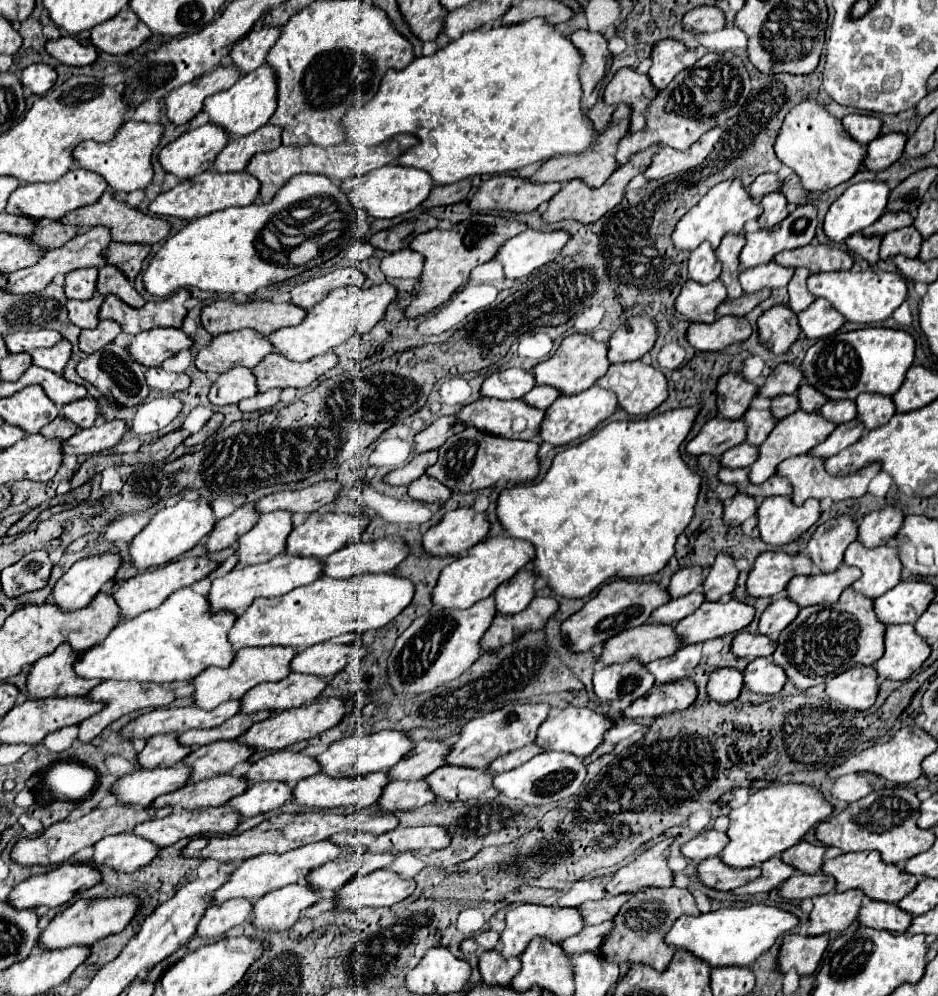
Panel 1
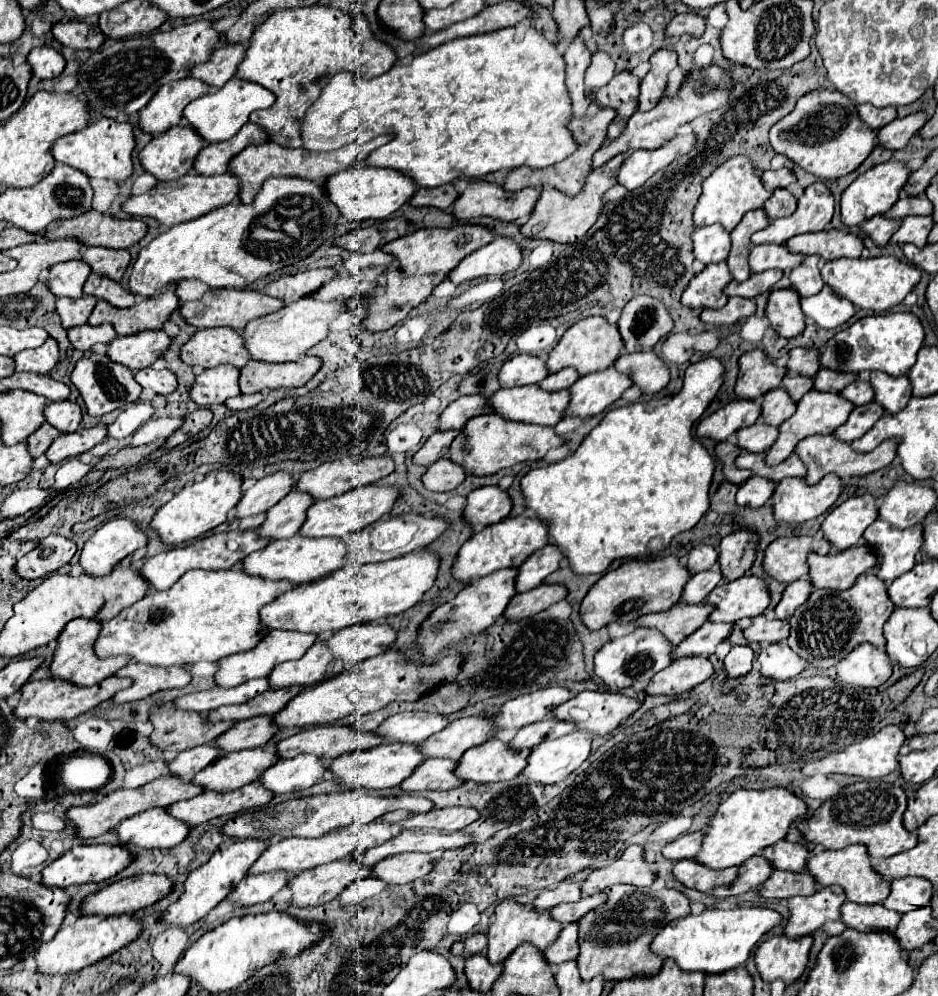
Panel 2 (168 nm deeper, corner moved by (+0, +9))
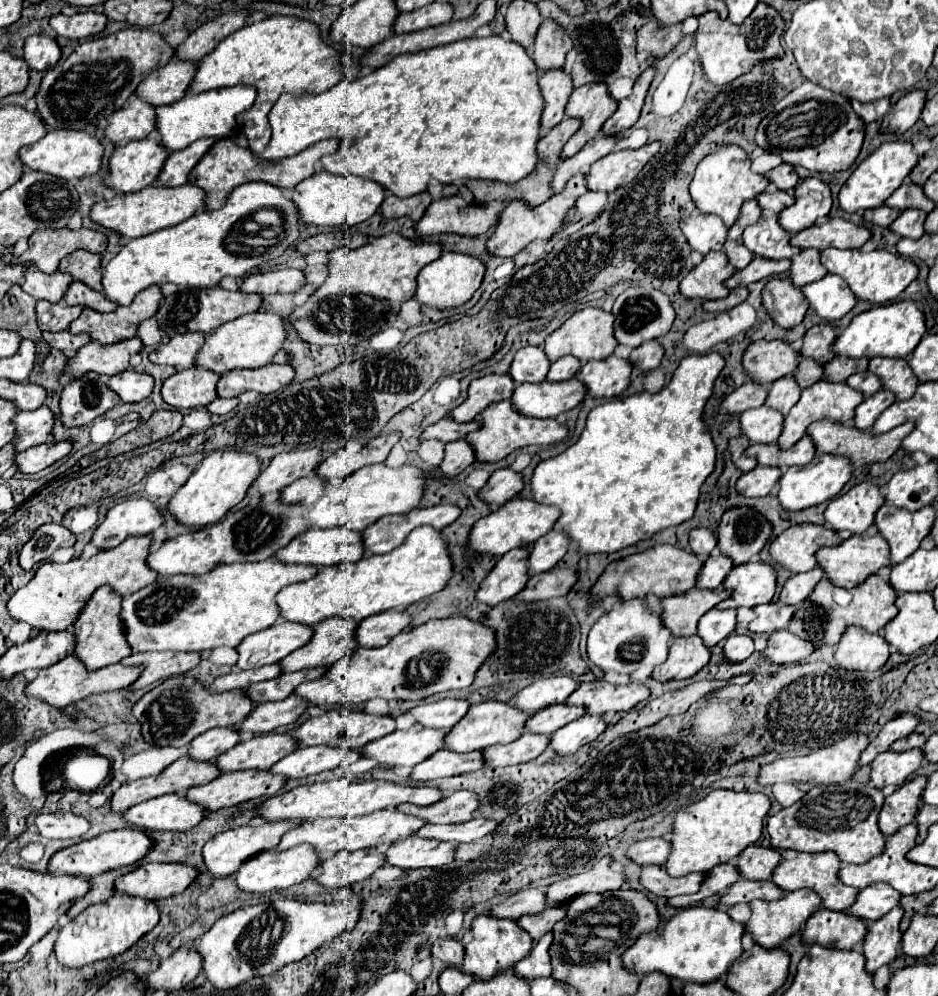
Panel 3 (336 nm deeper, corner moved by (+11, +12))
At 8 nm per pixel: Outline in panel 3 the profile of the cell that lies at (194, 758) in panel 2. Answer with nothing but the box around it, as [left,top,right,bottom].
[187,728,241,762]

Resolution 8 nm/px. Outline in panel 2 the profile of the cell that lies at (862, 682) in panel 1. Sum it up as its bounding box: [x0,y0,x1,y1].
[836,643,892,687]

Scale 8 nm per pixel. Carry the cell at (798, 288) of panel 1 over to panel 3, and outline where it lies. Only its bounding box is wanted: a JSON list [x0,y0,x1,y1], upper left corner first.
[789,250,825,288]

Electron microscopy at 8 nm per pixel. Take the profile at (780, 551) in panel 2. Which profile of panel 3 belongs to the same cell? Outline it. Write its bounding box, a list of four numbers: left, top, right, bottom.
[769,524,839,574]

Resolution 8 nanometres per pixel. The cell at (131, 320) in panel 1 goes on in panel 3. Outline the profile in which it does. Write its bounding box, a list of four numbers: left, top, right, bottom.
[71,286,163,344]

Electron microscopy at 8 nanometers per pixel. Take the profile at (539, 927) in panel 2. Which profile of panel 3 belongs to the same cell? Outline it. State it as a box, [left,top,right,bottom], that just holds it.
[463,914,535,980]

